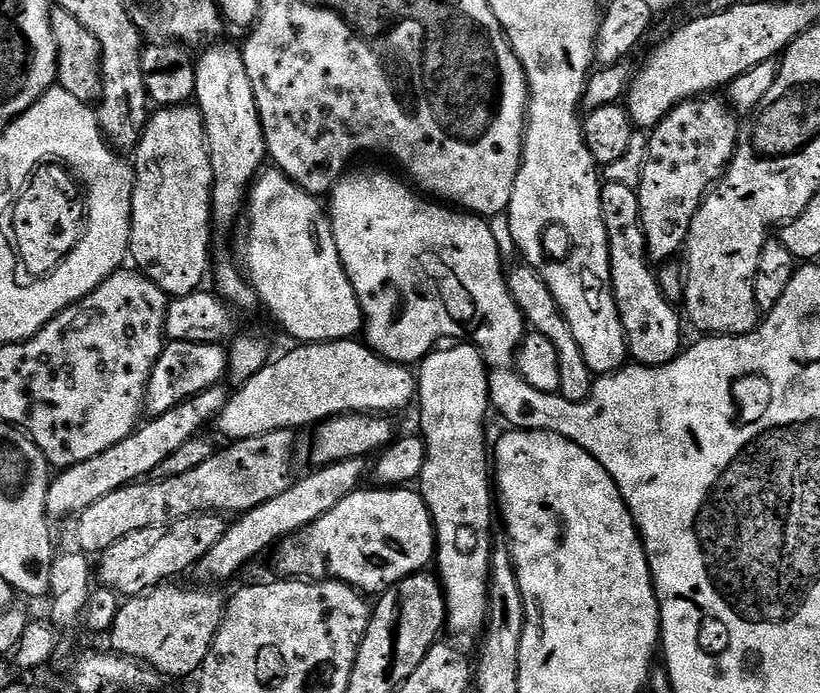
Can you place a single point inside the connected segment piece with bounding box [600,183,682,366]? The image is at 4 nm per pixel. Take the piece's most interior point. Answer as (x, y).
(651, 327)

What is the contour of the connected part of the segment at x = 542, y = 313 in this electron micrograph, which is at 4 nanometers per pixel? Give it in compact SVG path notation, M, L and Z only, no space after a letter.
M527 266L519 267L507 273L508 288L521 314L524 315L527 327L550 338L550 342L554 342L554 348L558 350L558 386L560 387L558 394L577 404L579 400L586 399L590 394L594 373L590 370L590 366L586 366L586 358L582 358L582 350L578 350L578 342L574 342L574 334L570 334L570 326L564 321L558 302L554 294L550 294L539 271Z

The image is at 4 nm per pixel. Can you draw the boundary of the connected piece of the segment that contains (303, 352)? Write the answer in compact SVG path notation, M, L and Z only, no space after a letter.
M353 338L350 340L331 340L325 344L300 344L299 346L292 346L285 356L280 356L273 359L262 370L258 370L258 374L254 374L245 384L239 385L229 395L226 406L220 411L219 416L215 417L214 428L217 428L222 435L225 436L225 441L231 442L233 440L245 440L246 438L254 438L258 434L270 434L270 430L286 430L291 428L293 430L301 430L307 424L311 426L319 425L321 422L331 420L333 416L346 416L353 412L362 412L365 414L392 414L388 412L400 412L408 403L415 401L418 396L418 380L414 375L411 367L396 364L392 360L386 360L383 356L379 356L368 347L367 343L361 342L359 339Z

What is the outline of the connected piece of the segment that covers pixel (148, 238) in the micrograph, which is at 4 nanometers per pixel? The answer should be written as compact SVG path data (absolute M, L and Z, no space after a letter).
M191 103L176 104L172 108L160 108L153 111L148 117L148 125L144 127L144 133L140 139L140 144L134 153L134 171L136 174L136 185L132 191L132 225L130 226L130 242L128 243L128 251L130 260L133 265L143 275L164 292L164 295L171 298L174 296L185 296L191 292L197 291L201 287L200 284L204 280L204 275L209 275L210 264L208 268L208 247L212 244L212 232L214 233L214 225L212 223L212 163L210 162L210 154L208 153L208 139L206 138L206 126L199 108Z

